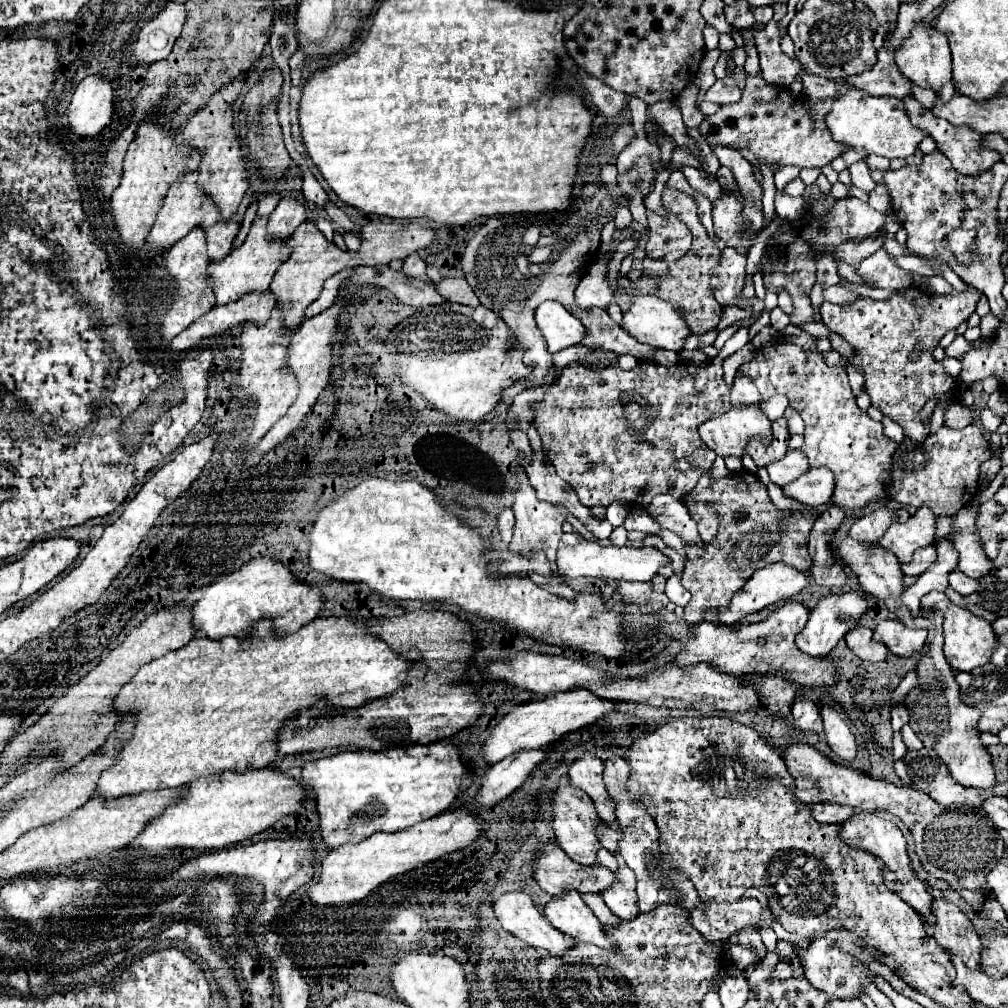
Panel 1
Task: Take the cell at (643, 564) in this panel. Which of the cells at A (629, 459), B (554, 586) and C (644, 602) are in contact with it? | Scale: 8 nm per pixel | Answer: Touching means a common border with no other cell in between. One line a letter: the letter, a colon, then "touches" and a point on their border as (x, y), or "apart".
A: apart
B: touches (560, 576)
C: touches (636, 580)

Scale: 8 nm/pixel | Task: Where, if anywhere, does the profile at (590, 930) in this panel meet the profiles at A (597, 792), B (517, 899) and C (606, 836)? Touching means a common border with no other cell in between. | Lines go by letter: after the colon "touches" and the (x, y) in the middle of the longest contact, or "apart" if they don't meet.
A: apart
B: touches (559, 929)
C: apart

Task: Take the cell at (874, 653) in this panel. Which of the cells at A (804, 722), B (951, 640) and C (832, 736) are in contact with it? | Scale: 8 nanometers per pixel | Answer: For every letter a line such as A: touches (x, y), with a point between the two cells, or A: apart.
A: apart
B: apart
C: apart

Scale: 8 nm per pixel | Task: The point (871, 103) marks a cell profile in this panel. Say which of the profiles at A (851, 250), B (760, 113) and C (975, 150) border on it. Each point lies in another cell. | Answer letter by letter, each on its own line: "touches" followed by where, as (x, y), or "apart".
A: apart
B: touches (829, 129)
C: touches (910, 120)

